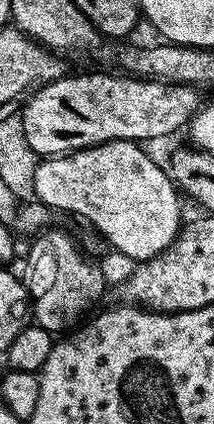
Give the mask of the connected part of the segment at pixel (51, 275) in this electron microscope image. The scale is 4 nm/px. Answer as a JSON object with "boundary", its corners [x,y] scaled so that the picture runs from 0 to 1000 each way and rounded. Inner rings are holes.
{"boundary":[[[206,540],[150,564],[159,571],[98,660],[136,689],[159,757],[224,783],[276,788],[285,778],[336,776],[467,703],[491,679],[491,651],[444,620],[388,606],[304,545],[238,540]]]}

